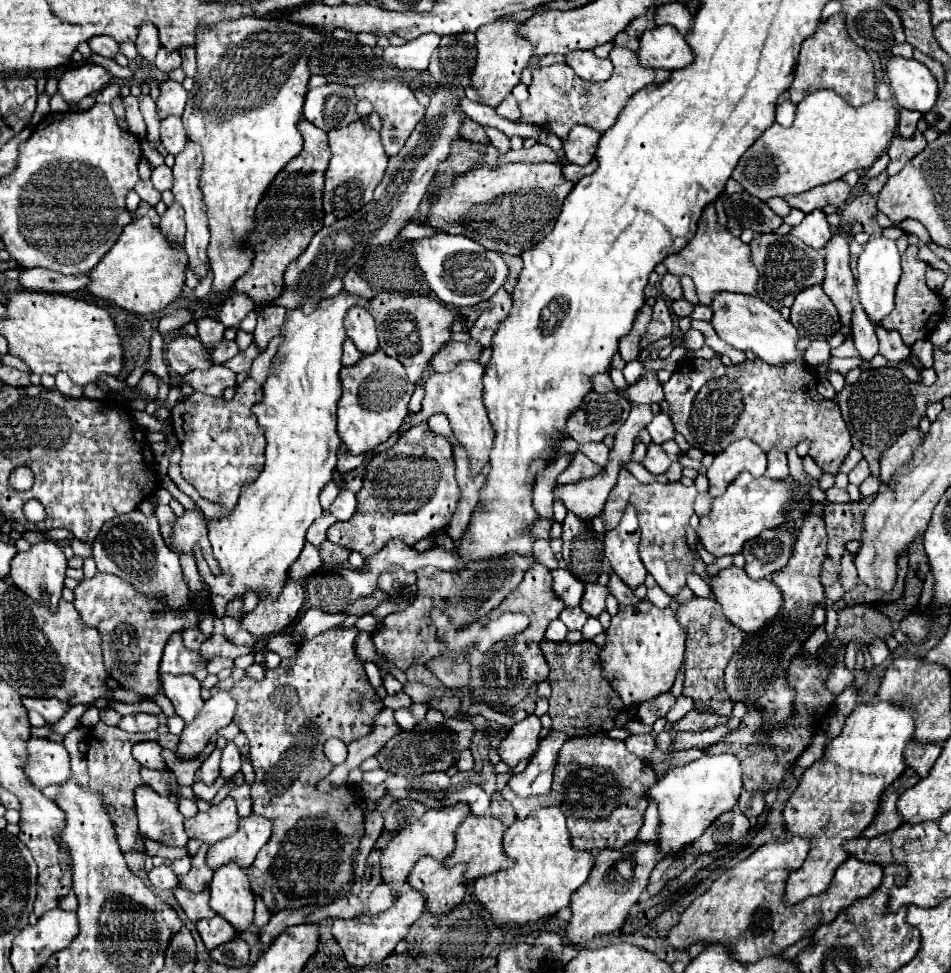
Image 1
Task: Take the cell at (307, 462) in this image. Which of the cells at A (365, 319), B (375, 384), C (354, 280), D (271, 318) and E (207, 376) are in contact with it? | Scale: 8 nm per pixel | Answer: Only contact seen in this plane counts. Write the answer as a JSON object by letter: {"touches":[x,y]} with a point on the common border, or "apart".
{"A":{"touches":[346,314]},"B":{"touches":[337,407]},"C":{"touches":[355,295]},"D":{"touches":[284,321]},"E":"apart"}

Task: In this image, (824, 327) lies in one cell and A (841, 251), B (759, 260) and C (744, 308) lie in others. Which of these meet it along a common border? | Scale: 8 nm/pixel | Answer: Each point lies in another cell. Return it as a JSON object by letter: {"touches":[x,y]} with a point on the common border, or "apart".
{"A":{"touches":[834,306]},"B":{"touches":[802,290]},"C":{"touches":[794,327]}}

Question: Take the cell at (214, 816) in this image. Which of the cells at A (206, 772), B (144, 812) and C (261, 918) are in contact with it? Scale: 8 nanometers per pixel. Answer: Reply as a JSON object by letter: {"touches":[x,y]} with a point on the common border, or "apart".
{"A":"apart","B":{"touches":[184,830]},"C":"apart"}

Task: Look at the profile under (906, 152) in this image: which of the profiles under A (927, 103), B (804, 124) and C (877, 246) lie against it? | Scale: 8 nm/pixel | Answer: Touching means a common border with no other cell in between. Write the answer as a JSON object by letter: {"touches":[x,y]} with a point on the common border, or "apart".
{"A":"apart","B":{"touches":[891,141]},"C":"apart"}

